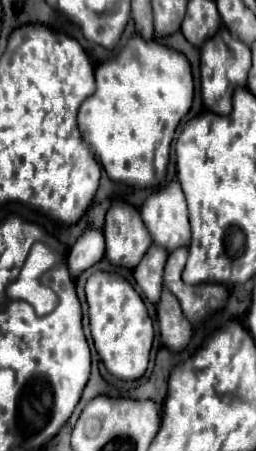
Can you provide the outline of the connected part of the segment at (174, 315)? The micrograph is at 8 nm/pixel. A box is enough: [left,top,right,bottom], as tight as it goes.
[157,288,193,350]

